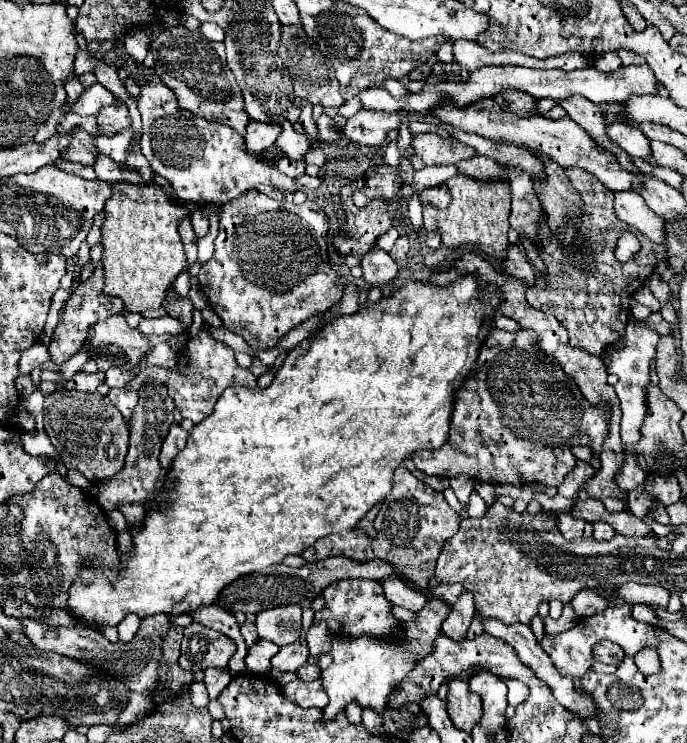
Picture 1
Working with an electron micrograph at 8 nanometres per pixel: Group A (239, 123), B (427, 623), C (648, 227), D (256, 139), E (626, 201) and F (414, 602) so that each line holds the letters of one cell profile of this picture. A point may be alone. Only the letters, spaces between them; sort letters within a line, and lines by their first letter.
A
B
C E
D
F

